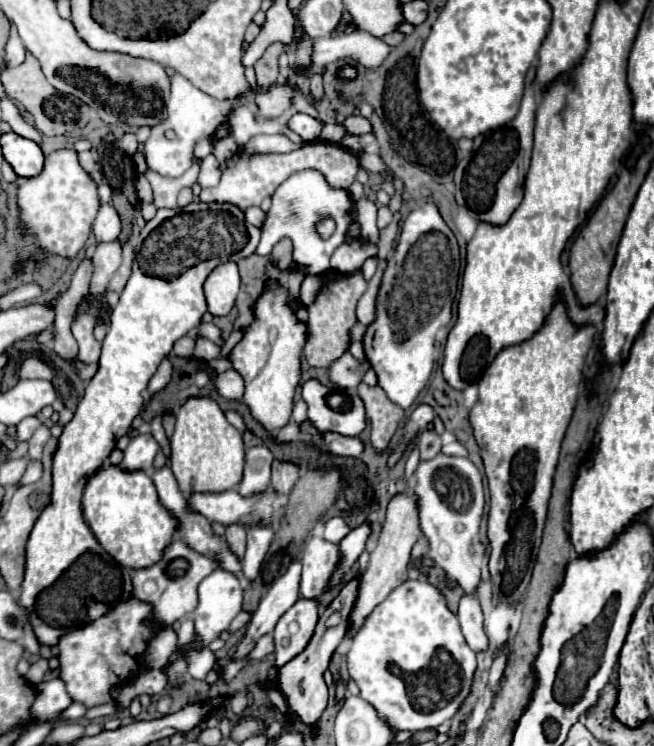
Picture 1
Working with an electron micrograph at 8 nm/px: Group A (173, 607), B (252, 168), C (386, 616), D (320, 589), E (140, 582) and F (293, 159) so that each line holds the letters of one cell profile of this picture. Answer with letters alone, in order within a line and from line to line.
A E
B F
C
D

